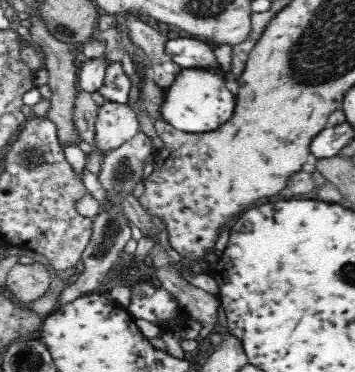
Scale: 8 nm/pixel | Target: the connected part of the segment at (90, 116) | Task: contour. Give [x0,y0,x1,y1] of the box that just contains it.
[73,86,115,163]

